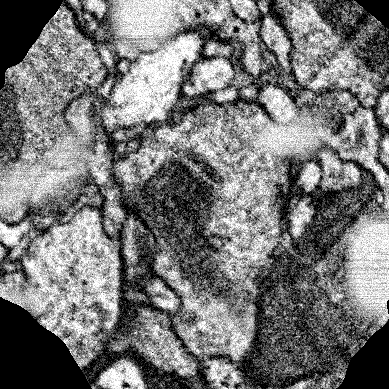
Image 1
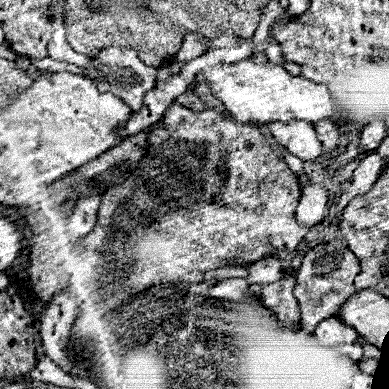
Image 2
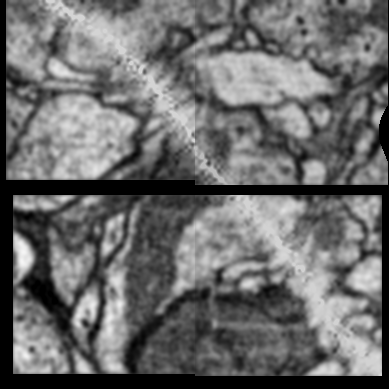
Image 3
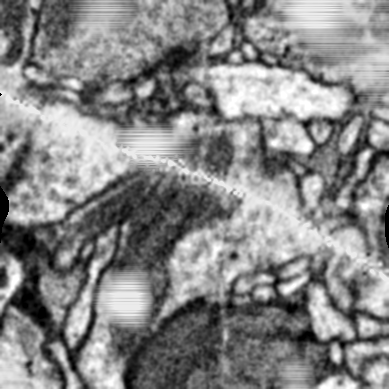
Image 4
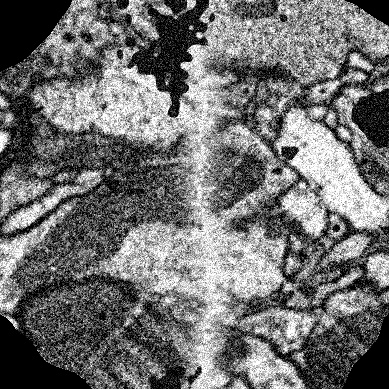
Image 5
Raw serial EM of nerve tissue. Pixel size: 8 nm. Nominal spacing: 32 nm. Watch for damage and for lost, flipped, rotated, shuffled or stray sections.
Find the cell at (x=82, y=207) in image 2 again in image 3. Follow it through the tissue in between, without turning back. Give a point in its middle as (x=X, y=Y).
(x=113, y=227)

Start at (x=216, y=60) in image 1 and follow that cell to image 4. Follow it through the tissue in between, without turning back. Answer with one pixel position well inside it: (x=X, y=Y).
(x=283, y=137)

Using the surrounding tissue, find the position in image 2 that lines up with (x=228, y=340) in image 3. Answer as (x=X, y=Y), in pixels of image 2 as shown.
(x=202, y=341)

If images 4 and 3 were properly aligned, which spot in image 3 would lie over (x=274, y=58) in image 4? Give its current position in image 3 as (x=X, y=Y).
(x=276, y=46)

